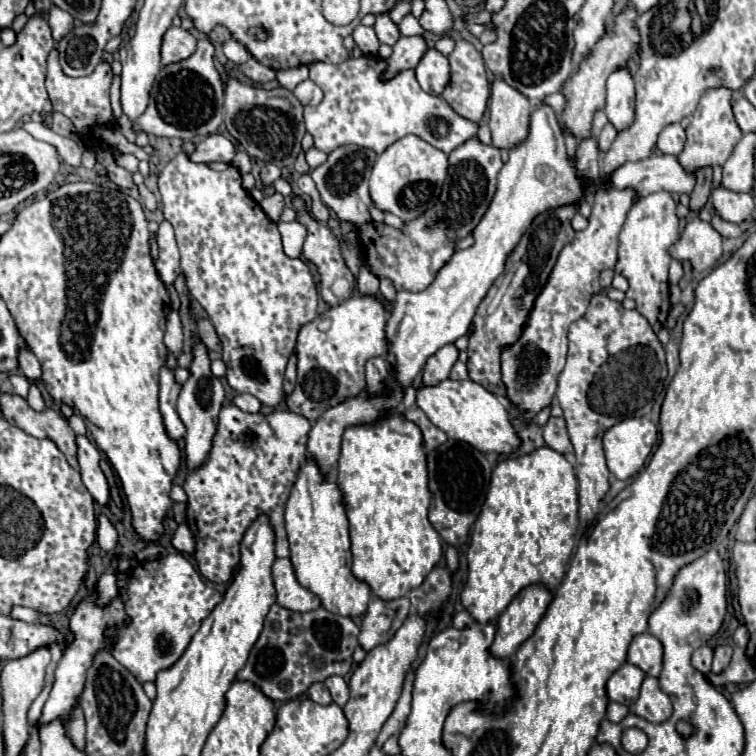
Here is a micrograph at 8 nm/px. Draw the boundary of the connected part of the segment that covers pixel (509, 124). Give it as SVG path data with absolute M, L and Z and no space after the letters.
M500 75L492 81L490 95L490 129L492 129L492 145L498 149L510 149L524 141L528 135L528 119L530 119L530 99L520 95L514 87L508 87Z

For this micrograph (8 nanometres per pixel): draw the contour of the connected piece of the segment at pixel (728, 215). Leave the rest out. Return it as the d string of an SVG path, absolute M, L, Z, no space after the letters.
M716 187L712 191L712 203L720 217L732 223L742 223L754 211L754 199L750 197L750 193L736 193L724 187Z

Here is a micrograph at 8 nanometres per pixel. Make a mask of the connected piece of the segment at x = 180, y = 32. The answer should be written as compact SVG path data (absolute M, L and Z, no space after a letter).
M170 27L162 39L162 65L170 65L190 57L196 49L196 39L182 27Z

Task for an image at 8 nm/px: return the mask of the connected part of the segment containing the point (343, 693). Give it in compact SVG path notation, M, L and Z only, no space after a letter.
M328 677L328 679L324 681L324 685L330 689L332 699L334 699L340 707L344 707L346 701L348 701L348 697L350 697L348 683L346 683L342 677Z

